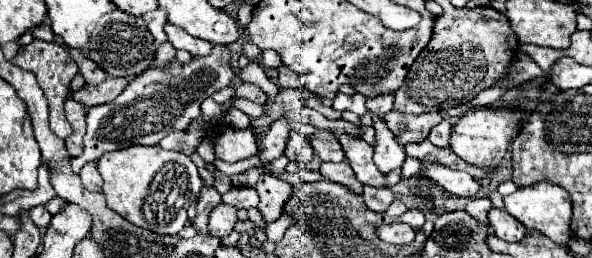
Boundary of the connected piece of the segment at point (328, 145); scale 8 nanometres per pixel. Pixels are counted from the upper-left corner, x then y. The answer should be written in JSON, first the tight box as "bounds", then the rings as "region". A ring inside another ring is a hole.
{"bounds":[310,131,344,163],"region":[[[318,131],[318,133],[310,135],[310,143],[314,147],[314,153],[320,157],[320,161],[332,161],[332,163],[344,161],[342,147],[340,147],[340,143],[338,143],[334,133]]]}

